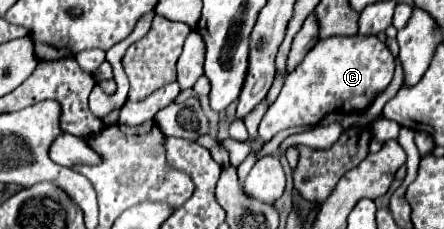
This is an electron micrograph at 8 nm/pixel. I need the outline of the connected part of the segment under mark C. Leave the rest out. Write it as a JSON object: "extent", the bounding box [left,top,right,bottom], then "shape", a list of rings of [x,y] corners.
{"extent":[258,36,395,142],"shape":[[[377,36],[330,37],[320,40],[304,60],[284,78],[276,102],[266,110],[258,134],[262,142],[272,140],[280,130],[312,126],[328,112],[362,112],[390,84],[395,59]]]}

